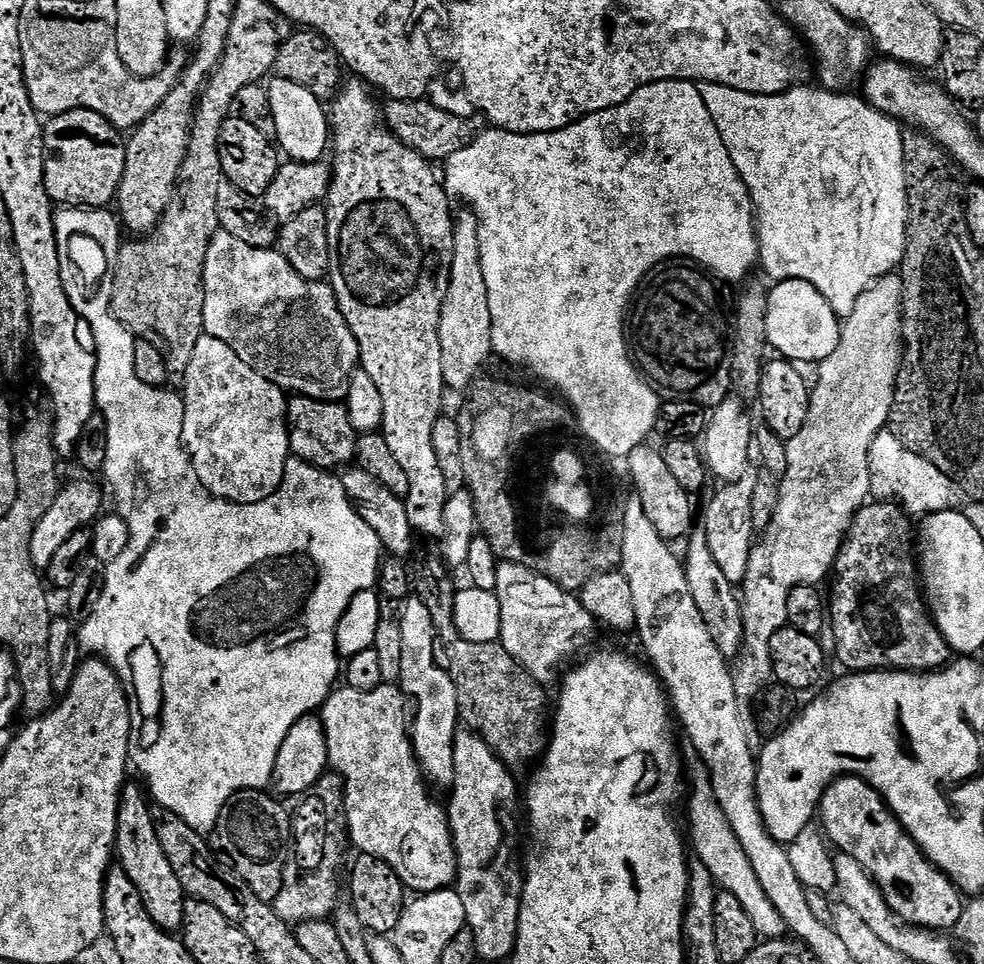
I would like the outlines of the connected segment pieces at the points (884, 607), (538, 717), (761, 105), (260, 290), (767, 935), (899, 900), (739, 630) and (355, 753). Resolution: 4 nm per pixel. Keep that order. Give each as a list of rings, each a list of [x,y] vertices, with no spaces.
[[[869,502],[856,511],[856,517],[844,535],[844,545],[836,559],[831,577],[832,596],[827,597],[831,620],[830,636],[836,639],[836,656],[849,673],[883,672],[934,672],[953,659],[952,647],[932,621],[918,579],[918,556],[914,551],[914,524],[907,512],[895,502]]]
[[[420,574],[417,575],[417,580],[416,577],[414,580],[415,595],[422,602],[422,606],[430,610],[434,630],[437,637],[443,641],[442,660],[456,687],[461,721],[488,743],[490,750],[498,754],[498,758],[509,770],[517,770],[516,768],[522,767],[523,764],[531,765],[543,757],[544,749],[548,747],[550,739],[550,704],[548,708],[548,696],[544,693],[547,692],[545,685],[538,683],[500,643],[466,642],[466,638],[456,635],[454,598],[457,591],[458,584],[455,584],[448,574],[433,580]]]
[[[701,83],[700,93],[702,102],[706,102],[706,110],[710,110],[710,118],[714,118],[714,126],[718,126],[718,134],[722,134],[722,142],[726,142],[726,150],[730,150],[730,162],[734,162],[752,199],[752,211],[756,214],[756,237],[760,239],[758,264],[761,269],[764,267],[763,275],[772,282],[810,282],[810,286],[814,286],[814,290],[818,290],[818,294],[822,294],[822,298],[830,302],[834,314],[843,321],[850,318],[850,314],[854,314],[854,306],[858,306],[858,298],[862,298],[866,289],[871,288],[878,278],[895,273],[899,269],[900,261],[904,259],[904,247],[908,241],[908,180],[904,177],[902,166],[904,132],[901,125],[891,116],[873,108],[859,95],[825,92],[819,86],[804,87],[789,88],[787,92],[779,92],[773,96],[759,96],[739,92],[730,86]]]
[[[220,230],[217,231],[215,238],[210,242],[210,250],[206,250],[204,293],[206,294],[206,306],[204,307],[205,333],[218,338],[218,342],[226,342],[226,346],[230,346],[230,350],[234,350],[234,354],[238,354],[238,358],[242,358],[242,362],[246,362],[246,366],[258,370],[258,374],[262,374],[262,378],[266,378],[272,384],[283,388],[285,393],[288,394],[309,396],[315,400],[335,400],[337,402],[345,399],[351,376],[357,370],[360,362],[360,347],[350,330],[350,326],[346,326],[346,318],[342,318],[342,310],[338,306],[335,294],[332,293],[331,283],[302,278],[294,270],[294,266],[290,266],[290,262],[286,262],[286,258],[279,250],[246,246],[246,242],[234,238],[234,234]]]
[[[691,746],[683,749],[682,760],[686,765],[686,796],[688,792],[688,832],[686,828],[686,836],[690,841],[691,851],[692,848],[696,851],[695,859],[701,860],[706,866],[706,870],[710,870],[713,881],[723,891],[734,894],[734,898],[738,898],[738,902],[742,902],[742,907],[750,917],[750,922],[754,922],[757,937],[764,940],[781,939],[786,932],[782,914],[778,914],[778,910],[774,910],[774,902],[770,902],[770,898],[766,898],[766,890],[762,890],[762,882],[758,882],[758,874],[754,874],[754,866],[750,866],[750,858],[746,858],[746,850],[742,850],[742,842],[738,842],[738,834],[734,834],[734,830],[714,794],[712,776],[708,773],[708,767],[705,766],[703,758]]]
[[[841,776],[833,780],[820,800],[818,820],[821,820],[819,823],[822,825],[825,837],[835,847],[837,844],[836,848],[841,853],[857,859],[865,868],[873,882],[880,888],[890,910],[903,920],[905,925],[915,926],[920,930],[923,928],[955,929],[958,918],[962,918],[965,897],[953,884],[952,879],[925,856],[924,851],[912,840],[911,834],[900,825],[900,821],[888,809],[888,803],[865,780],[858,776]]]
[[[693,527],[687,544],[688,549],[682,552],[682,563],[690,595],[698,606],[698,614],[702,614],[702,622],[706,622],[706,630],[710,630],[710,638],[714,638],[714,646],[718,646],[721,654],[726,658],[739,657],[744,647],[744,619],[737,585],[732,584],[722,570],[718,570],[718,562],[714,562],[714,554],[710,554],[710,542],[703,527]]]
[[[381,682],[374,690],[363,692],[354,690],[347,686],[340,686],[329,695],[322,705],[322,719],[326,736],[326,746],[328,747],[328,763],[333,773],[339,773],[344,780],[344,805],[342,816],[346,821],[346,836],[357,849],[357,853],[373,856],[382,862],[386,862],[398,874],[398,878],[404,883],[405,889],[416,894],[427,894],[429,892],[439,892],[441,888],[452,888],[456,883],[456,847],[452,841],[452,827],[448,824],[448,814],[443,803],[432,800],[428,793],[429,785],[426,777],[420,770],[420,763],[416,761],[416,752],[412,748],[412,737],[410,735],[410,708],[406,703],[406,697],[396,684],[386,684]]]

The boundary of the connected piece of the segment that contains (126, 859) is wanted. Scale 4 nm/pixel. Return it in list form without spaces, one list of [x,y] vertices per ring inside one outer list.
[[[128,782],[120,790],[114,856],[118,867],[126,870],[130,882],[134,882],[134,887],[138,889],[142,906],[146,906],[146,914],[150,914],[150,918],[162,931],[176,934],[184,927],[186,893],[182,882],[178,882],[178,874],[174,874],[174,869],[166,859],[162,842],[158,842],[156,816],[152,812],[149,793],[141,785],[140,788]]]

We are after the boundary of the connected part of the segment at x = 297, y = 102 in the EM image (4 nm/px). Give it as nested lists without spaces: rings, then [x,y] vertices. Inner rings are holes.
[[[279,78],[273,81],[273,84],[266,88],[266,95],[268,109],[274,114],[274,140],[279,151],[289,161],[298,164],[321,163],[325,159],[324,151],[329,151],[330,148],[330,116],[325,105],[314,94],[310,94],[306,86],[298,86],[298,82]]]

